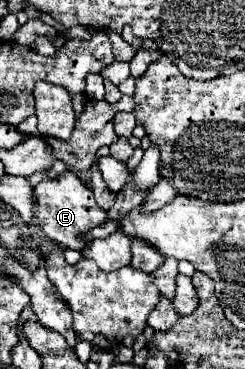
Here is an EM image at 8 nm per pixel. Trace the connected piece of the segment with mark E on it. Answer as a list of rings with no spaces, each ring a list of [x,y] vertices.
[[[71,170],[65,172],[61,178],[43,180],[41,184],[37,184],[35,196],[37,196],[35,214],[37,214],[41,230],[51,240],[55,240],[63,250],[65,248],[71,248],[71,250],[85,248],[85,244],[89,244],[89,240],[85,240],[85,234],[91,228],[107,222],[107,214],[97,206],[93,192],[87,186],[83,186],[83,182]]]

